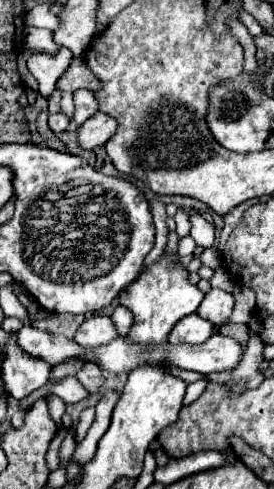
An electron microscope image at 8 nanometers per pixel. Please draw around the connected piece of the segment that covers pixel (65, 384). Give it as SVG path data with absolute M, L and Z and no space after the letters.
M63 377L63 379L59 379L59 381L47 382L31 393L29 397L20 401L20 409L27 410L39 398L49 395L57 395L57 397L61 397L65 403L77 403L77 401L81 401L83 397L87 397L87 393L85 393L85 389L83 389L83 385L79 383L77 377Z

